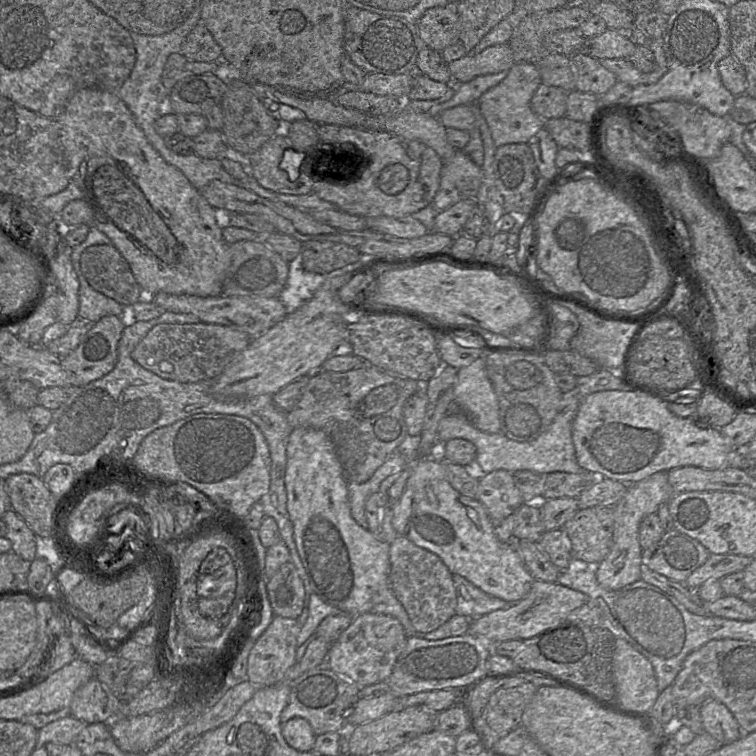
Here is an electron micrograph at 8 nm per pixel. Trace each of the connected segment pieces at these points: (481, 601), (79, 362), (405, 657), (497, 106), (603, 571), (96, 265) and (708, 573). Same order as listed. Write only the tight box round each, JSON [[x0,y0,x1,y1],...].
[[453,574,517,619],[61,315,125,385],[385,634,492,696],[476,63,545,148],[595,472,676,590],[81,243,146,306],[682,554,753,590]]

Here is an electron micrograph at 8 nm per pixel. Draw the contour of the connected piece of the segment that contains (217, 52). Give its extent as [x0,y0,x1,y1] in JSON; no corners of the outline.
[180,22,222,62]

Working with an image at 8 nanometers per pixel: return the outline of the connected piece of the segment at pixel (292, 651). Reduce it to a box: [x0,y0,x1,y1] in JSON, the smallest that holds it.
[247,615,301,687]

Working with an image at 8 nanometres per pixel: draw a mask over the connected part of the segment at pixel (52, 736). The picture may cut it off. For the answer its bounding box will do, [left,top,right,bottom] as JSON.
[36,715,88,747]

